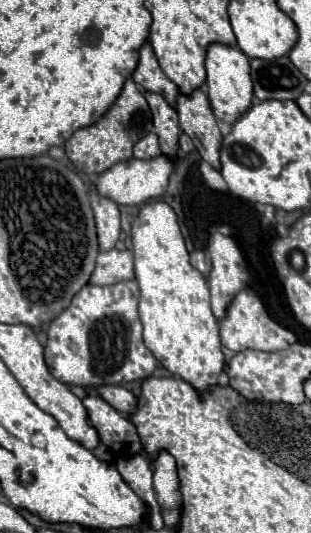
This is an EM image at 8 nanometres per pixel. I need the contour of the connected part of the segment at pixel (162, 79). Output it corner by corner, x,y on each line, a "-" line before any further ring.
146,41
140,49
140,59
138,59
138,67
136,71
132,73
132,79
136,81
136,85
140,85
140,89
144,91
154,91
154,93
160,93
172,107
176,103
176,97
178,97
178,87
176,83
172,83
164,71
160,69
158,61
156,61
156,55
150,47
150,43

